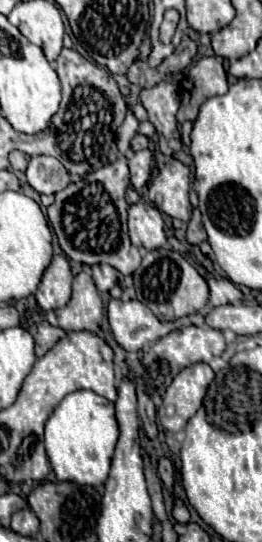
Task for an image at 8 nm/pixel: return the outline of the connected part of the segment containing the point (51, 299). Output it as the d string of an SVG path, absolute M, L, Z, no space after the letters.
M53 254L51 264L47 266L41 284L35 292L37 306L41 310L55 310L69 302L71 298L71 282L73 274L69 270L69 262L63 254Z

